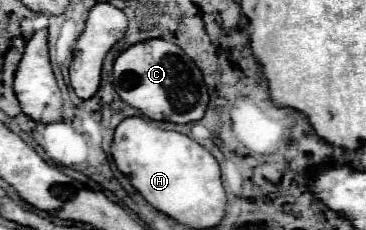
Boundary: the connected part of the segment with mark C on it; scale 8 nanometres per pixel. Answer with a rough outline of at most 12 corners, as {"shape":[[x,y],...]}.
{"shape":[[165,39],[113,63],[113,87],[153,121],[199,121],[193,59]]}

